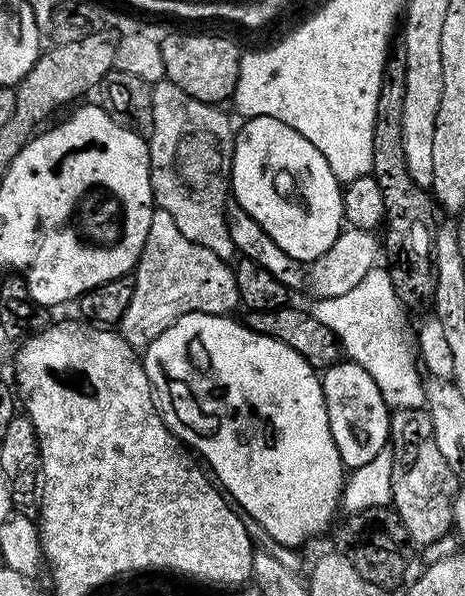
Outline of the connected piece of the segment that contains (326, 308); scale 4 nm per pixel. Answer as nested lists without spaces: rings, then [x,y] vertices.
[[[386,268],[370,270],[368,276],[364,276],[364,280],[360,280],[360,284],[345,296],[320,298],[313,304],[316,320],[332,328],[342,345],[343,355],[360,364],[360,368],[376,380],[376,388],[380,388],[387,406],[394,410],[425,407],[424,374],[411,339],[410,342],[406,339],[406,322],[402,319],[404,304],[399,300]]]

